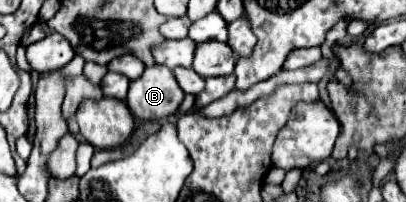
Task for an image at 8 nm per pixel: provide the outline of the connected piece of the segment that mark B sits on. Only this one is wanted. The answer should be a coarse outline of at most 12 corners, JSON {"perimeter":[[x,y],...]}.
{"perimeter":[[145,67],[129,83],[127,107],[137,119],[177,113],[183,91],[171,69]]}

